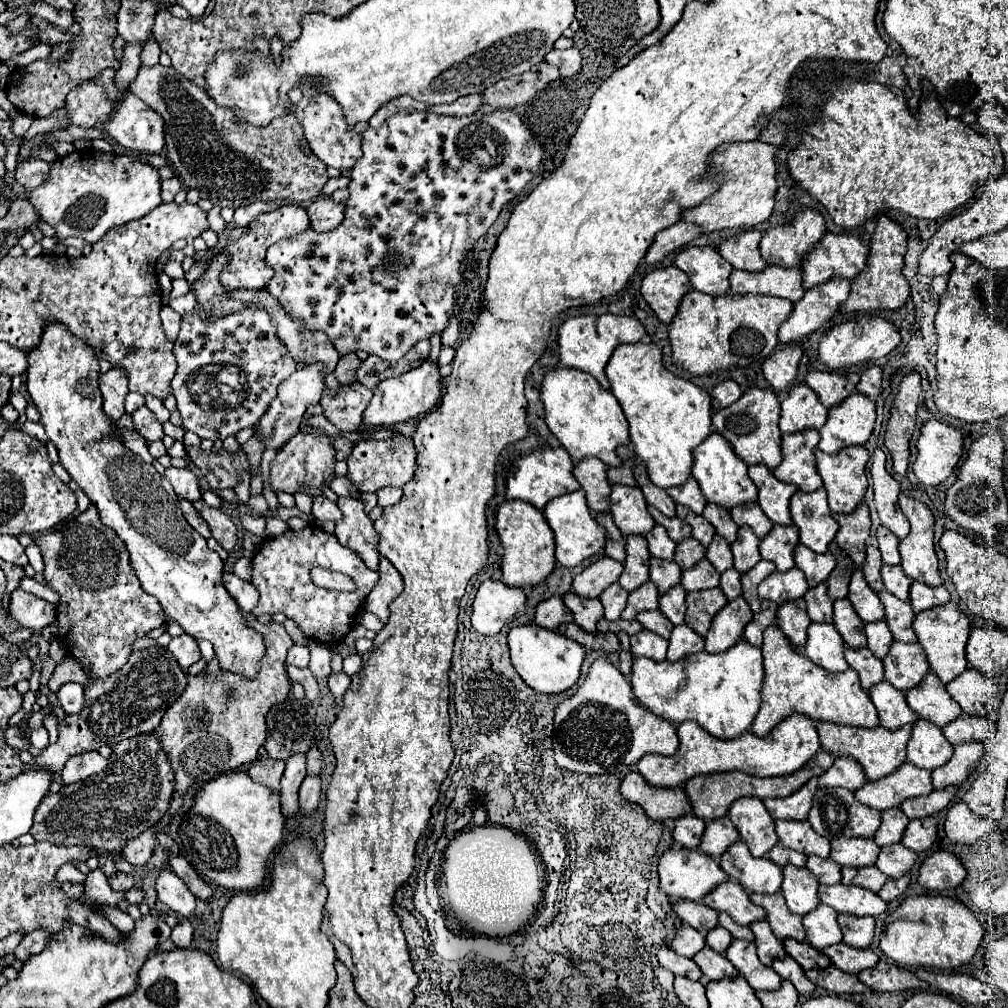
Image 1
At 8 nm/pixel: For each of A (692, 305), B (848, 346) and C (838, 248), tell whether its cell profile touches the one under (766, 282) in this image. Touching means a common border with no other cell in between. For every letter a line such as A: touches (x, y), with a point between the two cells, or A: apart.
A: touches (763, 294)
B: apart
C: touches (801, 279)

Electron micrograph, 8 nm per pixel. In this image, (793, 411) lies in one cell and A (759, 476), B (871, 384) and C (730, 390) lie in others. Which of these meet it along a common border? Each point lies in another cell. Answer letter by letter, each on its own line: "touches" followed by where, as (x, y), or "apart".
A: apart
B: apart
C: apart

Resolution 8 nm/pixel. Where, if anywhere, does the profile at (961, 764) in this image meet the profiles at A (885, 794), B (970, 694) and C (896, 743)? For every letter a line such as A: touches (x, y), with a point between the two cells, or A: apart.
A: touches (931, 781)
B: apart
C: apart

